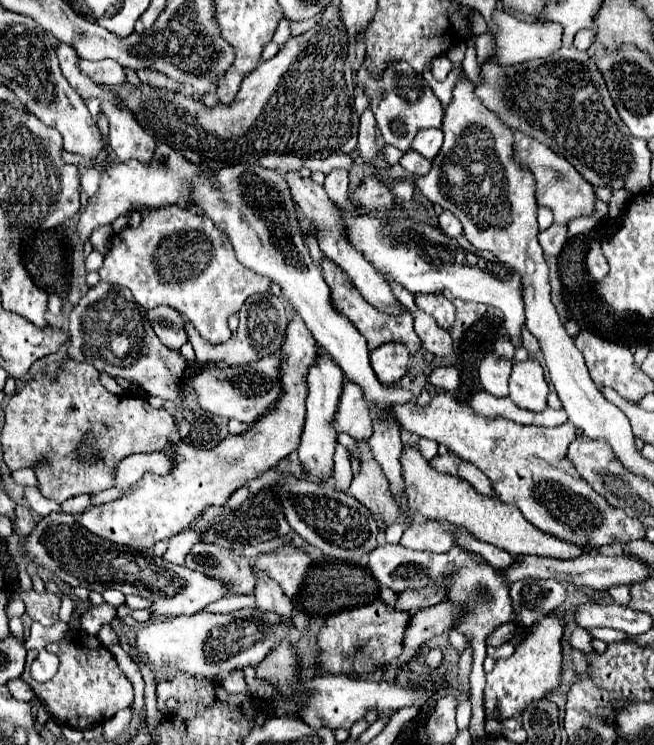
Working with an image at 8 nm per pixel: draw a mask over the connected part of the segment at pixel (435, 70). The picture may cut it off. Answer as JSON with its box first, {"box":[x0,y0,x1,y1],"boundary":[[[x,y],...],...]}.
{"box":[432,55,452,81],"boundary":[[[440,55],[438,59],[432,61],[432,75],[434,75],[436,81],[444,81],[450,69],[452,69],[452,63],[450,63],[450,59],[446,55]]]}

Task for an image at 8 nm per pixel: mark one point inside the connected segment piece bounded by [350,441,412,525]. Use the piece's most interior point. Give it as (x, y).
(369, 487)

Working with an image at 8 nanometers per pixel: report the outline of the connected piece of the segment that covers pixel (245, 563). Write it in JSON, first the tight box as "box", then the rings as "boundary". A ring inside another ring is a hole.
{"box":[186,545,256,595],"boundary":[[[206,545],[198,551],[200,557],[192,557],[192,551],[186,555],[186,565],[190,569],[196,569],[208,577],[216,577],[218,581],[224,581],[228,585],[228,593],[230,595],[254,595],[254,585],[256,585],[256,577],[250,571],[250,561],[230,549],[222,549],[216,545]]]}

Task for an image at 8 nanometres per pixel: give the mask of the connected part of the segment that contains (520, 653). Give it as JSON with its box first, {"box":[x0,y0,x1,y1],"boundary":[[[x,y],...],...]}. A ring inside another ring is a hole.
{"box":[484,613,564,719],"boundary":[[[554,613],[544,617],[536,627],[526,631],[526,637],[520,639],[516,651],[508,659],[498,659],[494,669],[486,675],[484,687],[484,711],[486,719],[498,715],[500,719],[520,717],[528,705],[546,699],[562,683],[562,633],[564,633],[564,615]]]}

